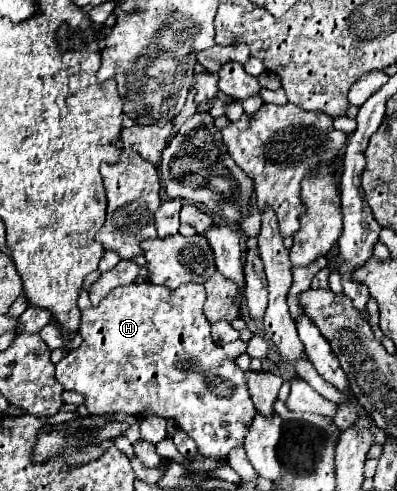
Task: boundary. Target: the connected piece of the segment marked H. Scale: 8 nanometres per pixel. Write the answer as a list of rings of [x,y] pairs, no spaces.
[[[134,282],[134,284],[128,284],[128,286],[122,286],[122,288],[114,288],[114,292],[110,292],[98,306],[94,306],[90,302],[90,294],[88,292],[82,292],[80,298],[78,298],[78,308],[80,308],[80,328],[78,332],[82,334],[84,342],[76,348],[76,350],[70,350],[58,364],[56,364],[56,380],[64,386],[64,390],[70,390],[70,392],[78,392],[84,396],[84,406],[88,408],[90,414],[116,414],[116,412],[124,412],[124,414],[132,414],[132,416],[160,416],[160,418],[172,418],[180,430],[184,430],[198,446],[198,452],[204,456],[204,458],[226,458],[230,454],[230,450],[238,448],[244,444],[244,438],[246,438],[246,432],[256,416],[256,408],[250,400],[250,394],[248,394],[248,388],[246,388],[246,378],[244,378],[244,372],[232,362],[228,360],[228,356],[224,354],[222,346],[218,346],[212,336],[210,336],[210,322],[206,320],[204,312],[202,312],[202,306],[204,306],[204,300],[206,300],[206,294],[204,294],[204,286],[202,284],[184,284],[176,290],[170,290],[166,286],[158,286],[158,284],[152,284],[152,282]]]

